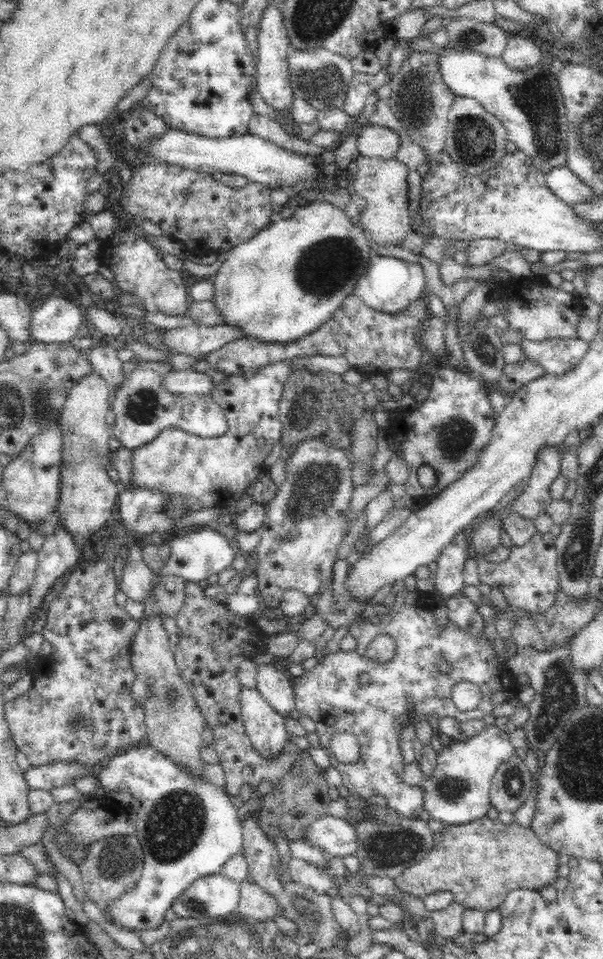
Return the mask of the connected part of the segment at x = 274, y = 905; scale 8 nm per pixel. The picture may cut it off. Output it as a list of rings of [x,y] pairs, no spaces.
[[[251,880],[239,884],[240,901],[237,911],[244,916],[254,920],[266,920],[279,914],[278,900],[267,894]]]

